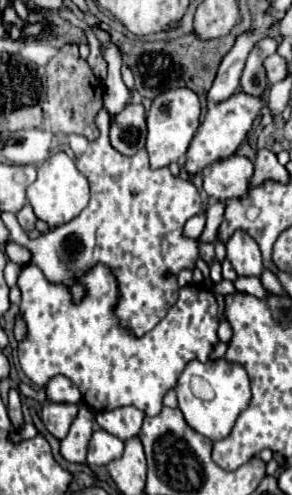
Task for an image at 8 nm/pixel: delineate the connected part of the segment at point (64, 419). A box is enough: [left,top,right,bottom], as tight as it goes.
[41,402,77,440]

